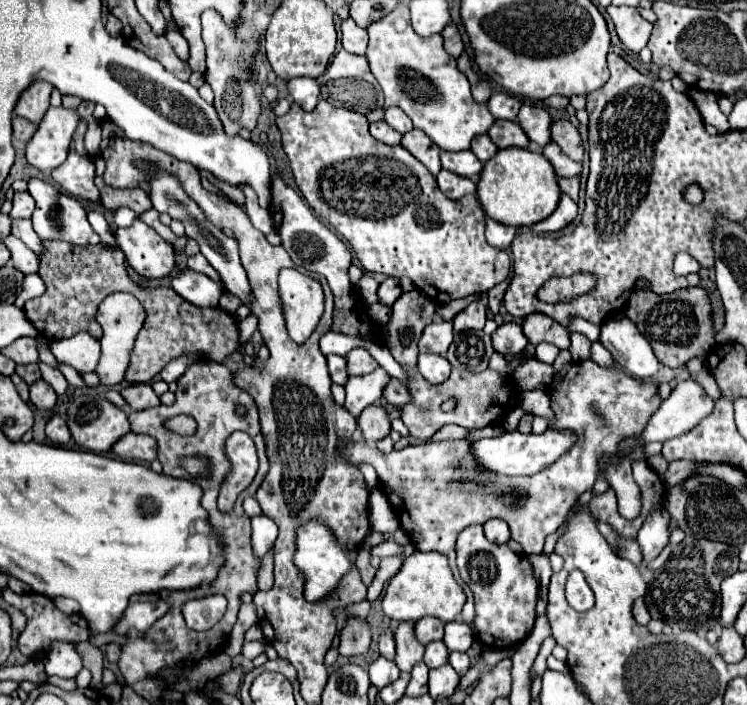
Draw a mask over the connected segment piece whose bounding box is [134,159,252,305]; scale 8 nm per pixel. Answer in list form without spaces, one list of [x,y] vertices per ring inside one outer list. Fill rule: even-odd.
[[[136,159],[134,161],[134,167],[140,169],[148,177],[150,199],[152,199],[154,209],[158,213],[164,213],[166,211],[172,219],[178,219],[186,227],[186,237],[194,239],[200,245],[202,255],[220,273],[226,291],[230,291],[232,295],[236,295],[242,305],[250,305],[252,303],[252,289],[248,285],[246,271],[244,271],[244,267],[240,263],[240,257],[238,257],[238,243],[234,239],[230,239],[228,235],[224,235],[218,227],[214,227],[212,223],[208,223],[208,219],[204,217],[204,211],[200,209],[200,205],[196,205],[196,201],[192,201],[192,197],[188,197],[188,193],[182,189],[180,181],[172,173],[158,169],[158,165],[152,163],[152,161],[142,161],[142,159]]]

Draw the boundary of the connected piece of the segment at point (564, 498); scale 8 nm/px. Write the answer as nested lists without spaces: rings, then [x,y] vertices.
[[[574,361],[570,371],[560,379],[558,385],[552,385],[550,397],[552,397],[552,411],[554,417],[550,419],[552,429],[572,429],[580,441],[572,445],[560,461],[548,465],[548,469],[542,469],[536,475],[530,477],[496,477],[494,473],[482,473],[476,465],[476,461],[470,455],[470,441],[458,439],[458,441],[428,441],[422,445],[408,445],[402,451],[392,451],[392,453],[380,453],[376,447],[370,447],[366,443],[356,443],[352,441],[350,445],[344,443],[340,447],[340,455],[350,461],[352,465],[360,463],[370,463],[378,471],[378,477],[382,481],[382,491],[390,499],[392,507],[400,513],[402,529],[410,533],[412,543],[420,551],[438,551],[444,553],[450,561],[450,567],[454,569],[454,577],[460,583],[460,587],[466,593],[466,605],[462,609],[462,621],[472,625],[474,621],[474,599],[472,591],[466,587],[466,583],[460,579],[460,573],[456,569],[456,537],[458,533],[468,527],[468,525],[482,525],[484,523],[484,511],[490,511],[490,519],[498,517],[504,519],[510,525],[512,539],[518,541],[524,549],[524,553],[542,553],[544,539],[554,533],[568,517],[570,507],[576,503],[578,495],[584,491],[592,489],[596,483],[596,473],[600,473],[600,457],[608,457],[608,453],[616,453],[616,445],[624,441],[624,437],[640,437],[644,431],[644,425],[648,423],[648,417],[660,407],[660,397],[656,391],[656,383],[646,383],[632,379],[626,375],[622,369],[602,369],[594,361]]]

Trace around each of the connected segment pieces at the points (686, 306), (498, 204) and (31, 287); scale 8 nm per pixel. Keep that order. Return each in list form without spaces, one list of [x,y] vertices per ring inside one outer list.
[[[688,287],[670,295],[656,295],[652,291],[634,289],[624,313],[648,339],[658,361],[670,369],[682,367],[692,357],[706,355],[716,345],[712,305],[708,293],[702,287]]]
[[[506,147],[500,149],[482,169],[478,183],[478,199],[482,209],[496,221],[514,227],[534,225],[554,213],[560,201],[558,175],[552,163],[542,153],[532,153],[530,149]]]
[[[34,273],[34,275],[26,275],[24,279],[24,287],[22,287],[22,293],[18,295],[16,299],[16,305],[22,307],[28,299],[34,299],[34,297],[40,297],[44,293],[44,281]]]

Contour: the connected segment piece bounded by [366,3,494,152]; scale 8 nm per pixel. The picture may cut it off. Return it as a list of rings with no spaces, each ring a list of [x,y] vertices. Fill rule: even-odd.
[[[400,3],[382,21],[368,27],[368,51],[366,59],[370,69],[380,83],[386,105],[400,107],[414,123],[422,129],[443,151],[464,151],[470,149],[472,137],[486,133],[494,123],[492,113],[486,105],[474,101],[470,91],[470,81],[460,73],[456,59],[446,53],[442,35],[420,37],[410,25],[410,11],[406,3]],[[406,89],[430,89],[422,95],[410,95]]]

